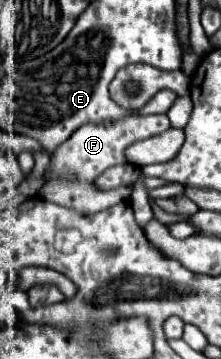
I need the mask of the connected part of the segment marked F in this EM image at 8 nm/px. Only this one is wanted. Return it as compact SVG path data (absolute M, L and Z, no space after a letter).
M125 115L109 125L85 123L69 137L69 141L65 141L57 149L57 153L53 153L49 179L63 175L63 177L73 177L83 181L95 181L97 175L101 175L105 169L125 163L125 149L131 143L159 135L167 129L169 129L167 115Z

